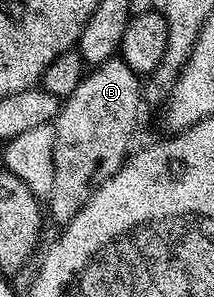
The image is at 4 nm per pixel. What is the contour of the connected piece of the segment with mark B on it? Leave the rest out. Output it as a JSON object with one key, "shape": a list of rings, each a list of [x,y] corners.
{"shape":[[[115,56],[104,64],[93,67],[83,74],[76,92],[68,96],[61,103],[58,117],[54,119],[54,176],[52,178],[52,192],[48,199],[48,214],[54,217],[58,228],[64,228],[92,200],[92,196],[101,188],[107,180],[122,166],[126,165],[126,159],[131,153],[130,137],[138,126],[138,113],[144,107],[144,82],[140,75],[121,56]]]}

